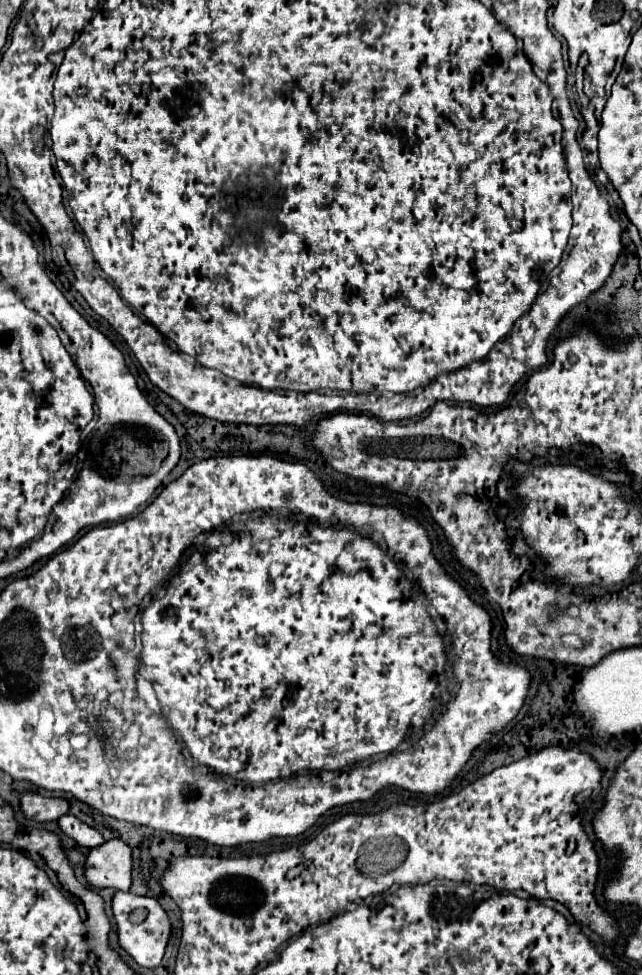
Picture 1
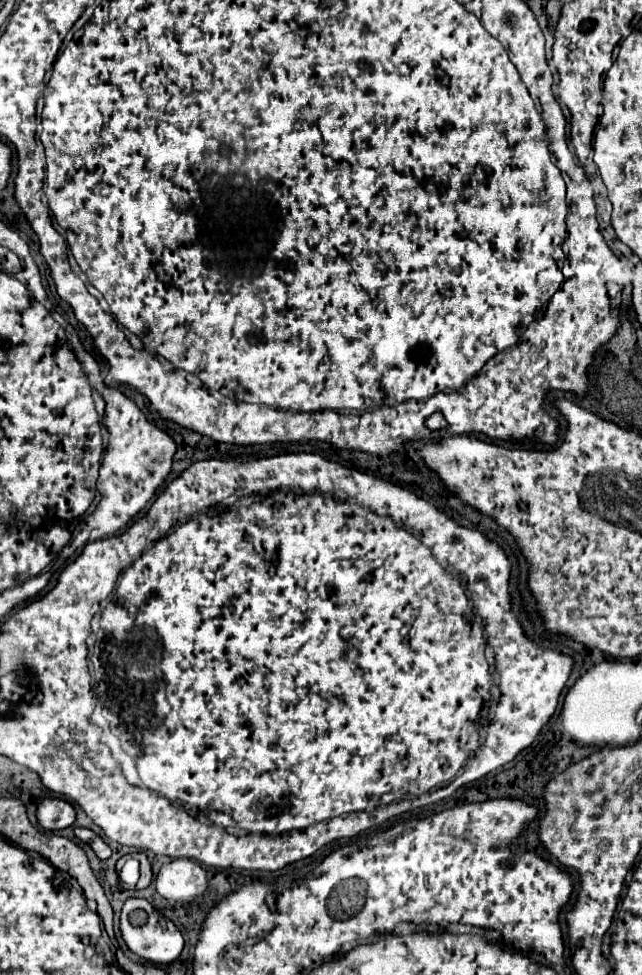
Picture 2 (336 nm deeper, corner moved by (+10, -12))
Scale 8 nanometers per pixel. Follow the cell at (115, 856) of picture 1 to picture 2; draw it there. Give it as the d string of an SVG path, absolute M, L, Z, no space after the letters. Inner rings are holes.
M136 853L136 859L140 861L140 879L136 883L136 891L140 891L140 889L148 887L152 881L152 865L150 865L146 853Z

